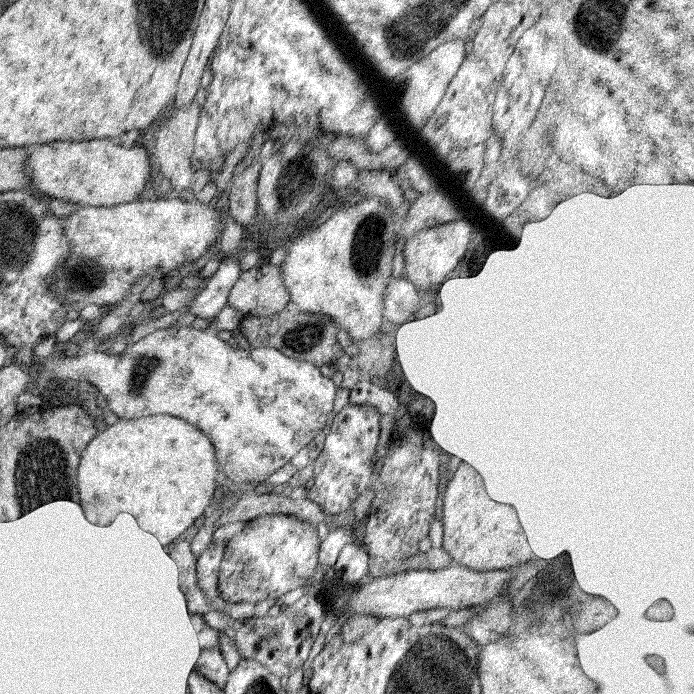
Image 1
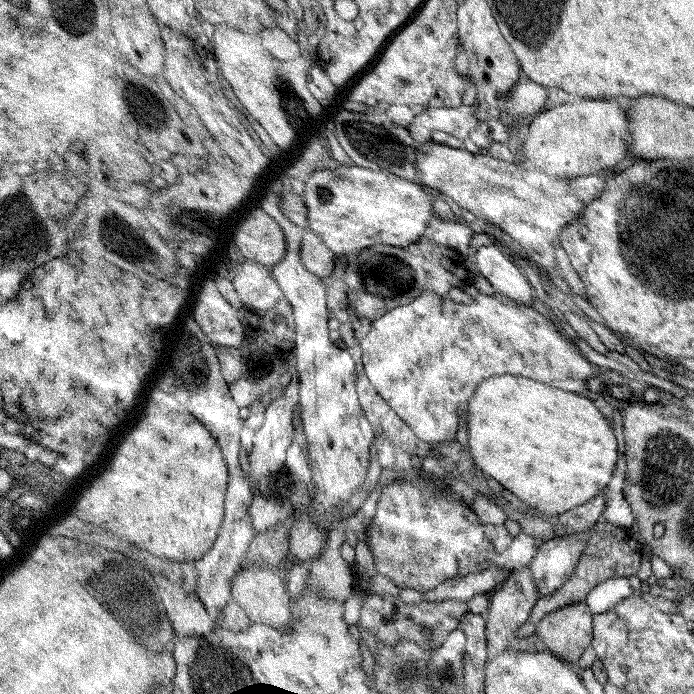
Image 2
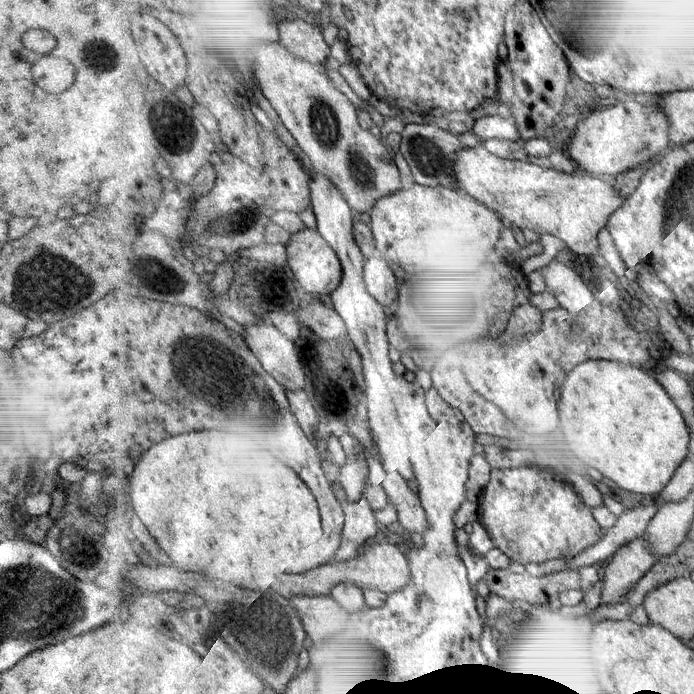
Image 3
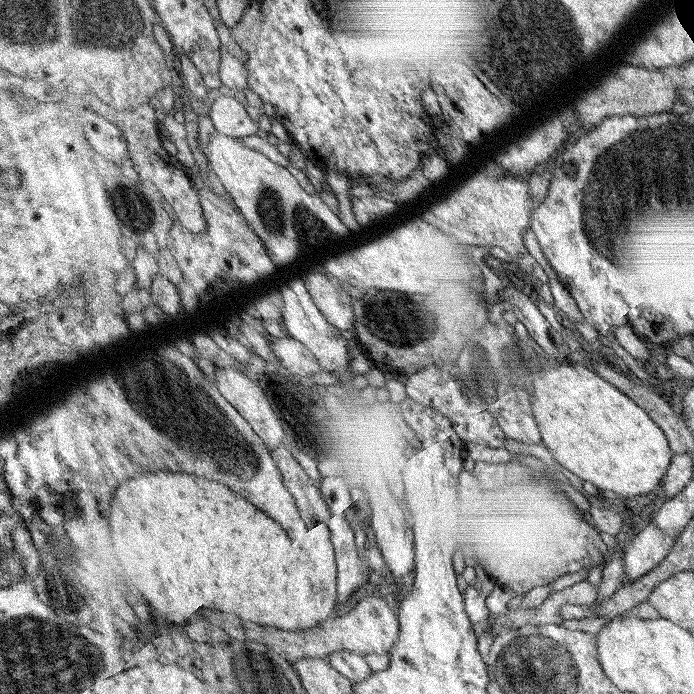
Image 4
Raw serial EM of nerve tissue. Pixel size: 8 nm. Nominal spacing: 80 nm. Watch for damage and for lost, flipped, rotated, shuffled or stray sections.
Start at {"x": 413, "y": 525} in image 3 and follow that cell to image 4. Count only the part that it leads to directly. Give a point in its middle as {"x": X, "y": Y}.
{"x": 391, "y": 531}

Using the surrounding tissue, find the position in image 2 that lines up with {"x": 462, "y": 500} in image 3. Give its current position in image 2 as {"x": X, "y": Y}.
{"x": 349, "y": 511}

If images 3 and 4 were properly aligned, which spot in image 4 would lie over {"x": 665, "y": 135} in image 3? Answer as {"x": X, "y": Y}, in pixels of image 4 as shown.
{"x": 585, "y": 116}

